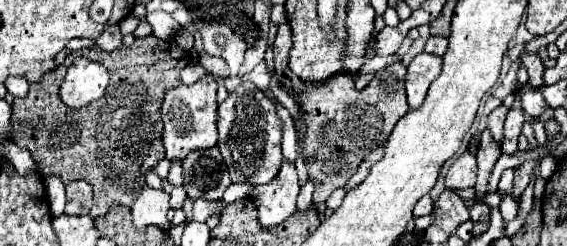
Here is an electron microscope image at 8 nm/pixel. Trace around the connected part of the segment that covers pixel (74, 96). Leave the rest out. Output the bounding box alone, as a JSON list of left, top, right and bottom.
[59,57,109,108]

